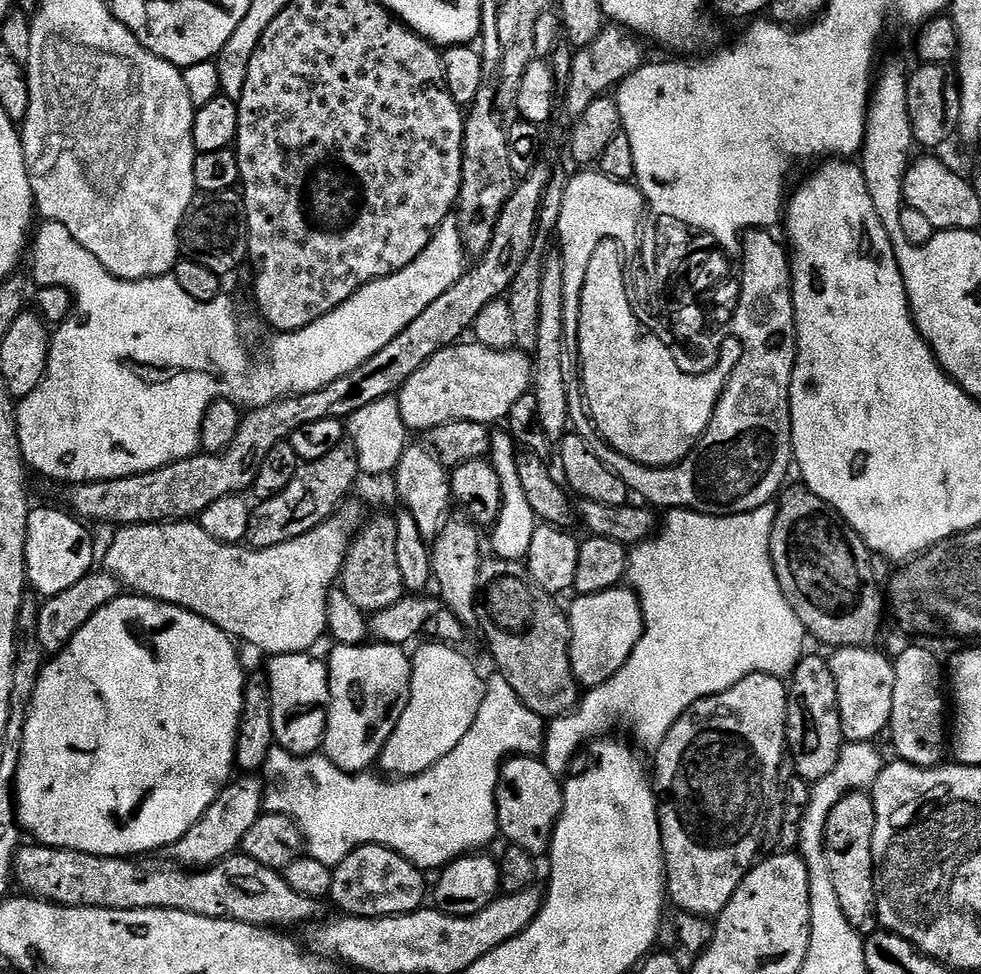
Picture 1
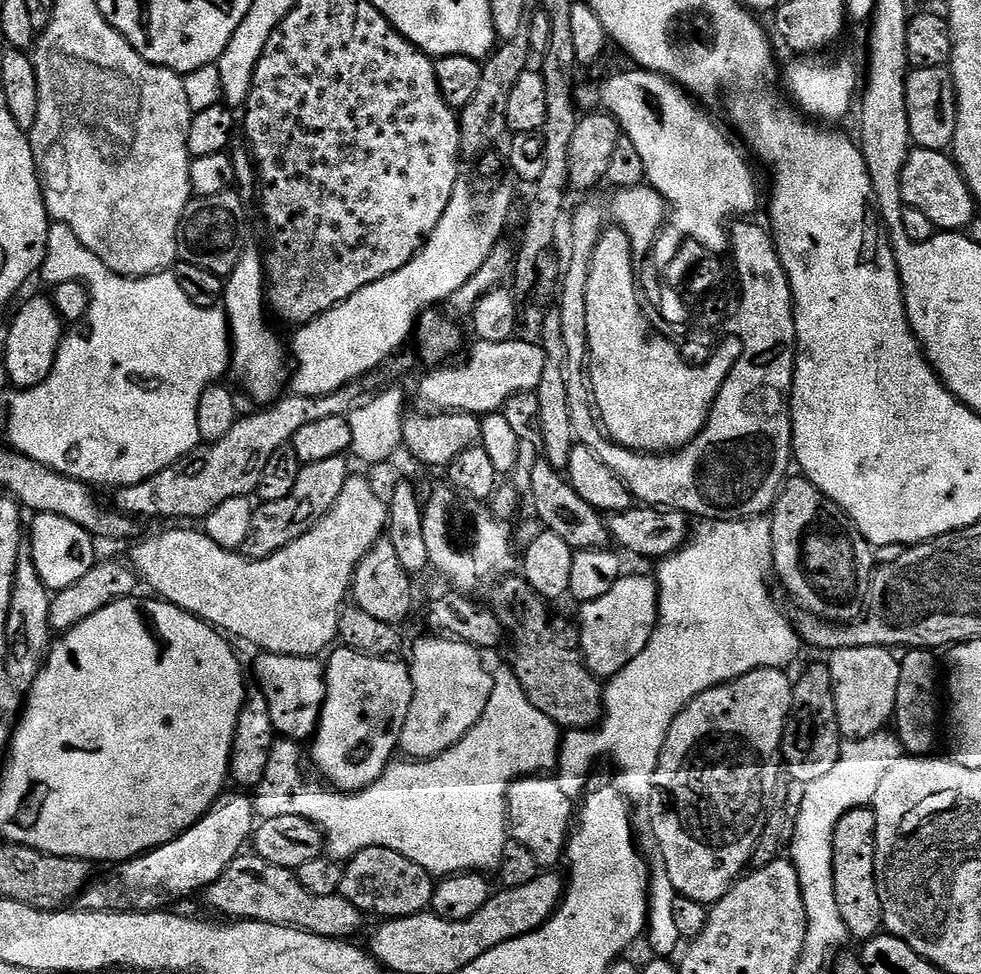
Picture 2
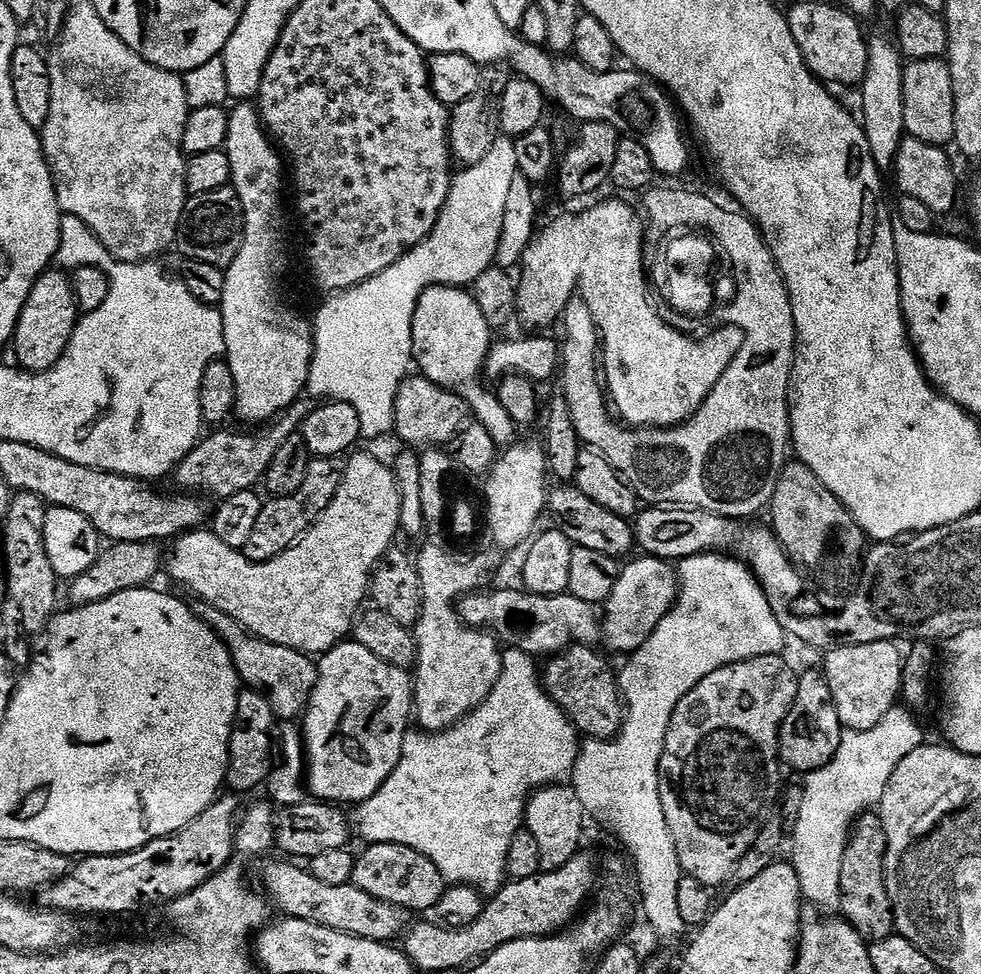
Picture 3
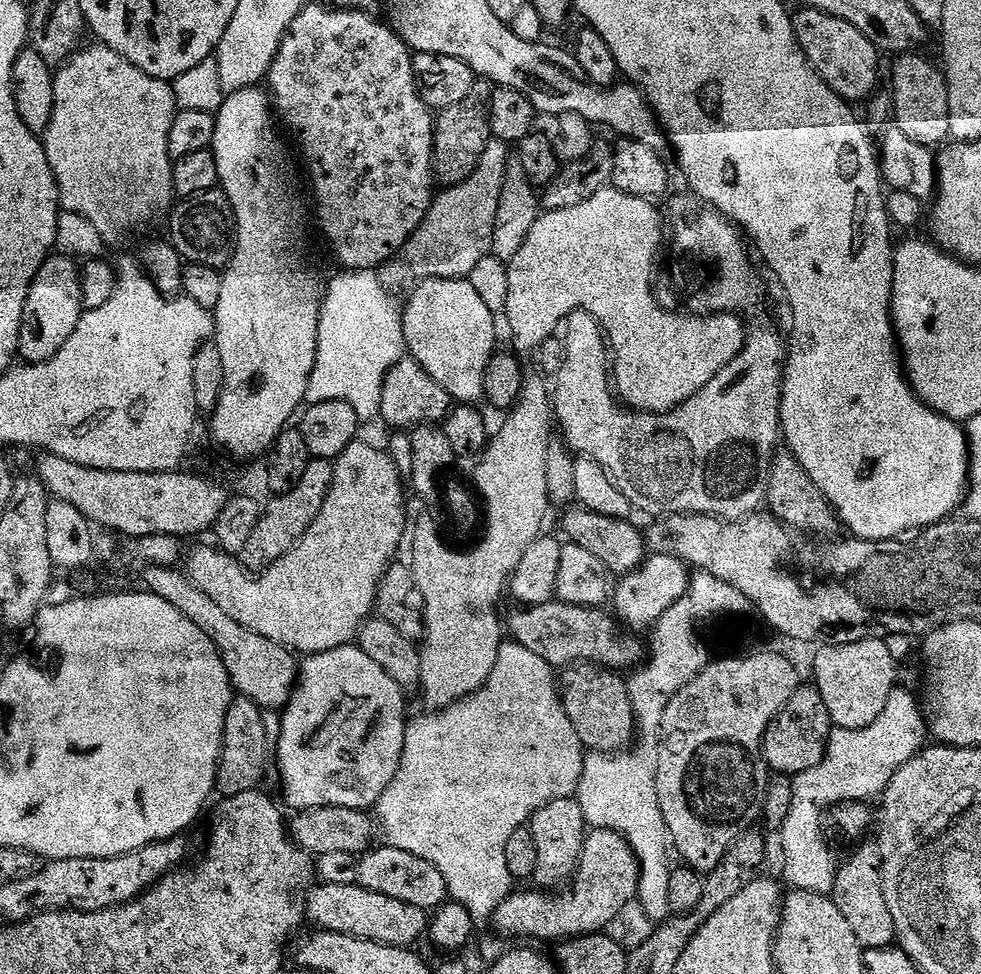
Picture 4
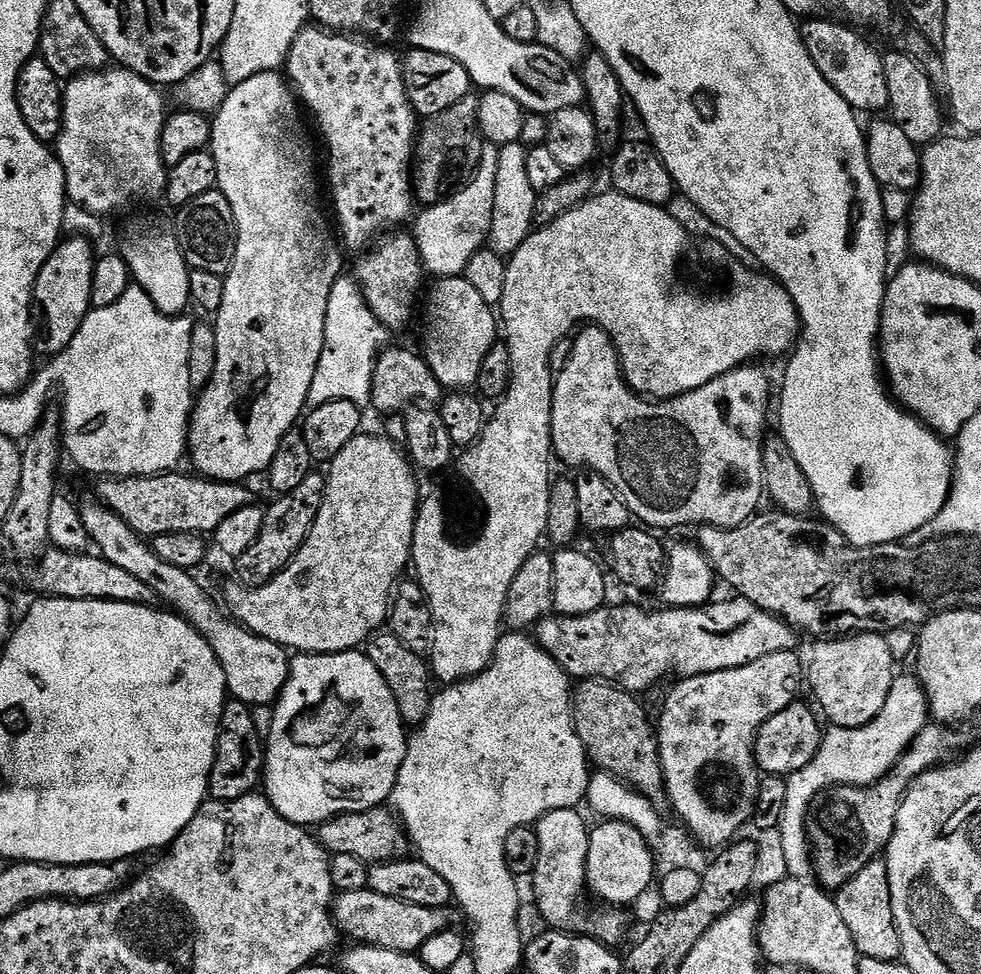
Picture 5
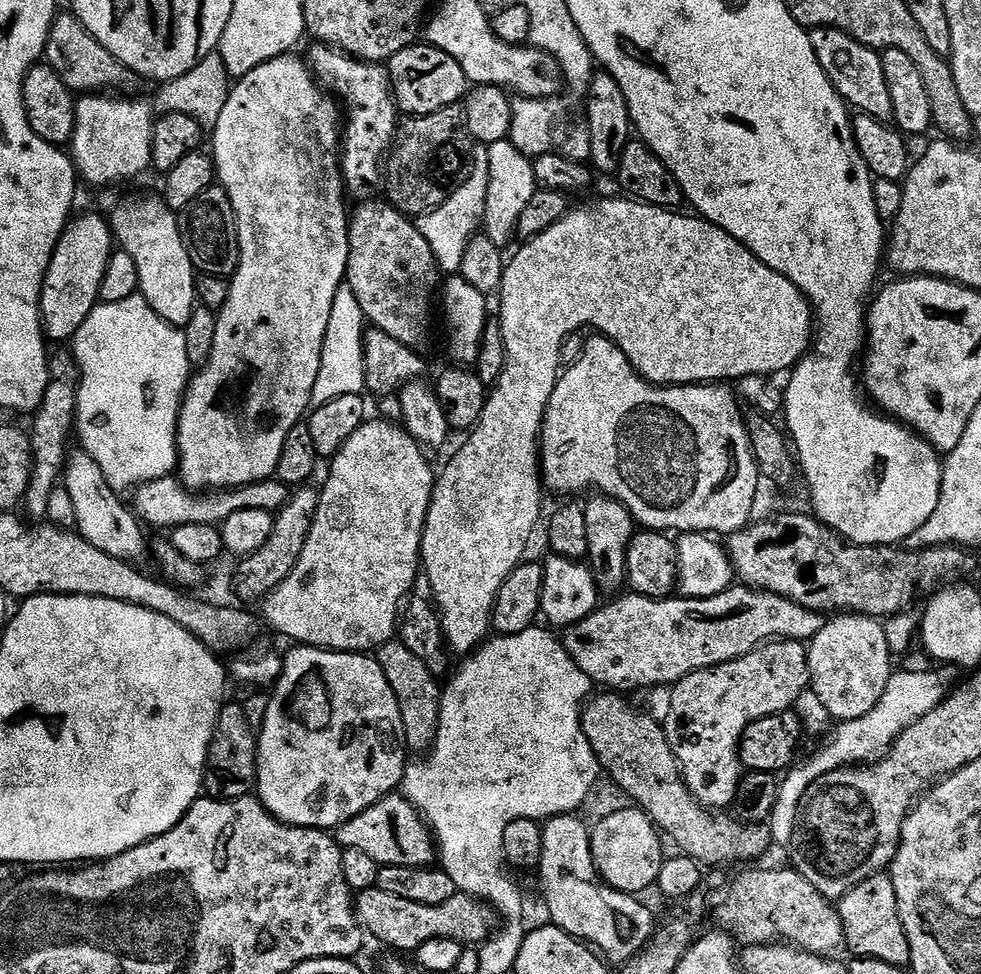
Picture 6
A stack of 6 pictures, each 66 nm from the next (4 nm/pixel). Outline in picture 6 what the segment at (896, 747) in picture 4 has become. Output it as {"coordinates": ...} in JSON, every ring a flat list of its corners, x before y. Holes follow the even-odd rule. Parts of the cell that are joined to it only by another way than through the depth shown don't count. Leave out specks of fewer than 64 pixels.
{"coordinates":[[936,670,924,673,893,671,890,682,886,682,886,690,882,690,882,698,878,698,878,706,874,706,874,710,870,710,870,714,862,714,862,718,837,723,836,729,832,732,832,741,822,745,805,764,797,763,779,781,779,792,770,817,773,841,791,841,792,835,796,833,796,814,800,803,806,790,815,780,839,768,864,766,875,761,881,753,891,748,893,742,911,724,918,722,918,718,922,718,930,710,937,708,953,691,953,688,954,684,951,684,942,673,936,672]]}

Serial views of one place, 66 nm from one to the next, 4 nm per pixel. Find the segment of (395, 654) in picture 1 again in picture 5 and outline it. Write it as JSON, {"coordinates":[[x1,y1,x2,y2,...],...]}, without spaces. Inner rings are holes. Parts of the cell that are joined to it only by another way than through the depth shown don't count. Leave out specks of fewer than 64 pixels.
{"coordinates":[[363,651,297,655,289,663,288,681,271,712,262,792,282,818,301,826,319,826,347,812,379,808,391,797,408,749,406,725,386,678]]}

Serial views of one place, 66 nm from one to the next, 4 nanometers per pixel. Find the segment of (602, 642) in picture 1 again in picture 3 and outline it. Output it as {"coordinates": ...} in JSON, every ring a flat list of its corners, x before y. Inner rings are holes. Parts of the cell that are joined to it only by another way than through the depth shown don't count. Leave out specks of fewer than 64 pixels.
{"coordinates":[[641,555,640,560,632,560,620,572,620,577,615,577,612,585,612,593,602,605,602,636,604,640,616,652,631,654,640,649,644,643,654,634,654,630,662,622,662,618,676,602,678,595,678,572,669,561,659,560,653,556]]}

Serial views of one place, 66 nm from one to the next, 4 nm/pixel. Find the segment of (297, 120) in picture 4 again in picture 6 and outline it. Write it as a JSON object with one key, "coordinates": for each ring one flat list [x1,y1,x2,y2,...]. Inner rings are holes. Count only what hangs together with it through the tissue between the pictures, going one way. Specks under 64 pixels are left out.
{"coordinates":[[317,43,312,47,316,48,309,50,306,60,313,76,318,78,319,83,329,93,339,97,346,113,346,123,342,128,340,170,344,173,347,195,360,196,356,198,371,197,372,187,379,180,381,183,385,175,385,164,395,145,398,125,402,120,402,113,392,96,388,69,384,64,368,64,364,60,355,60,354,57,339,52,337,48,329,48,327,44]]}

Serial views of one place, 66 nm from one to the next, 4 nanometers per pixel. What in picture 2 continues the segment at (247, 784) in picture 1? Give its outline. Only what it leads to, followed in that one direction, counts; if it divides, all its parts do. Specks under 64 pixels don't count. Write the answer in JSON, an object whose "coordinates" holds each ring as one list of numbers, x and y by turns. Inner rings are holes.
{"coordinates":[[225,790,220,797,208,807,207,812,186,829,179,832,173,840,167,840,165,844,159,844,149,852,141,852,139,856,131,857,119,865,120,873,109,880,97,879,89,883,78,897,81,909,92,914,110,912,113,910,131,910,133,912,154,912,163,909,171,900,180,900,183,896,192,896,195,892,203,893,211,884,218,882,222,874,234,862,234,858,245,851,244,843,251,841,254,829,258,823,256,805,253,797,247,791]]}

